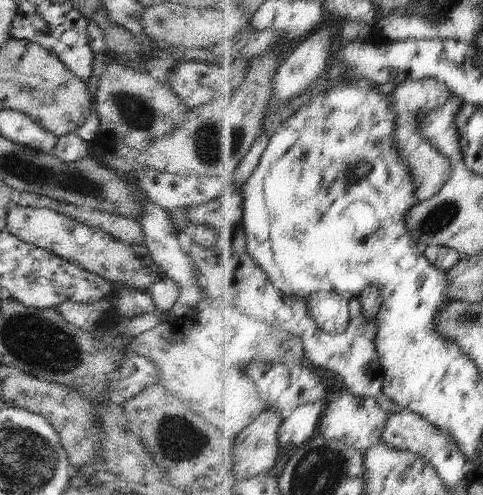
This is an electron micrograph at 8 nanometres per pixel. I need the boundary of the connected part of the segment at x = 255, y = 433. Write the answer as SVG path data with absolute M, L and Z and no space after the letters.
M267 409L240 434L235 445L235 470L241 479L268 473L278 464L280 428L285 418L280 410Z

